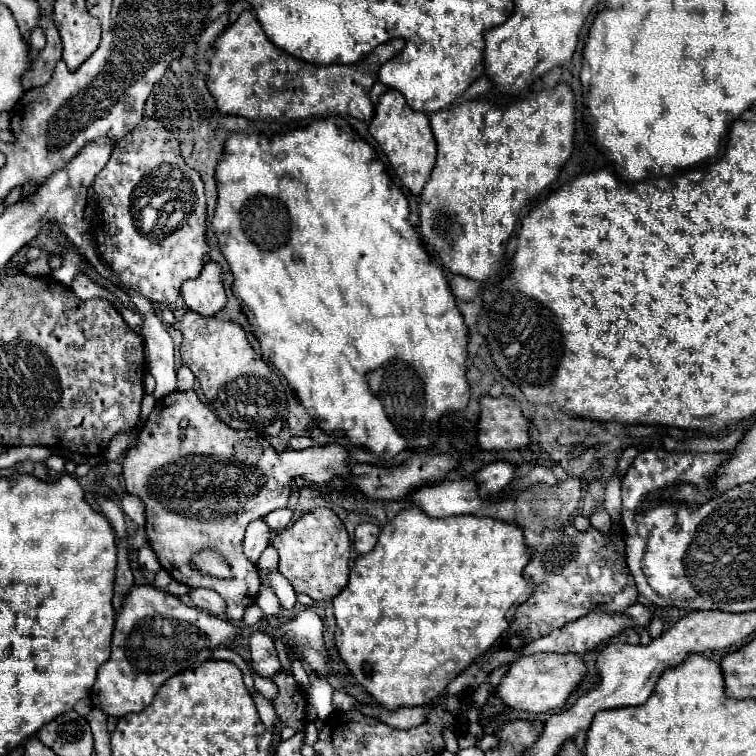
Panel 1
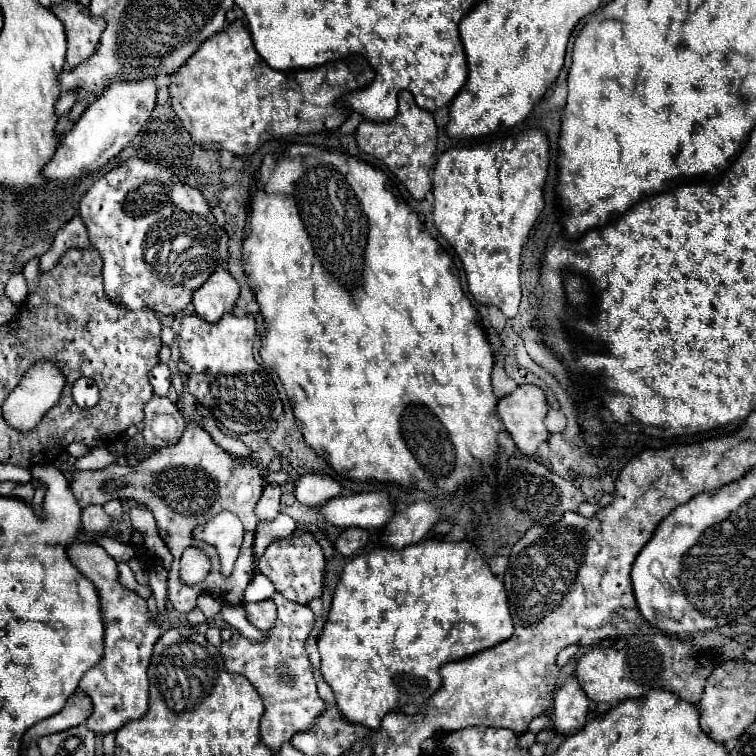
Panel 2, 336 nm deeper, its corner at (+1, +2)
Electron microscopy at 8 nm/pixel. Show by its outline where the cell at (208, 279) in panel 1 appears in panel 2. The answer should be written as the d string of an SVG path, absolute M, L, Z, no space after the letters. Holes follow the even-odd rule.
M218 268L196 292L192 298L196 314L200 314L206 322L216 322L232 310L238 298L238 282L224 268Z

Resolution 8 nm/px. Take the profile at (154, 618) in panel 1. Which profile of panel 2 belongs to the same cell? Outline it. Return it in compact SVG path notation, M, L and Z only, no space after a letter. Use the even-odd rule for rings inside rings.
M82 540L76 542L70 548L70 560L88 574L88 580L92 580L102 600L102 616L106 622L104 658L96 668L84 674L84 678L80 680L80 690L90 696L94 704L92 716L86 720L86 726L96 734L106 736L132 720L140 720L144 712L148 712L150 682L146 672L154 644L162 634L162 626L148 610L146 600L120 584L118 562L100 544Z

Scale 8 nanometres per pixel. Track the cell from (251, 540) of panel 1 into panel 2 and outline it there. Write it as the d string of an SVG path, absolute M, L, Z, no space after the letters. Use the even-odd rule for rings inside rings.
M269 483L264 492L262 492L262 498L258 500L254 512L256 512L256 518L258 522L266 522L266 520L274 520L278 514L280 514L280 486L275 483Z

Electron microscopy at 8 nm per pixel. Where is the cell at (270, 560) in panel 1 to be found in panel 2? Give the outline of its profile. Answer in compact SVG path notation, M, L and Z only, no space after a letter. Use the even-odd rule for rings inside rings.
M222 604L222 610L220 610L222 618L234 626L240 634L244 634L248 640L254 640L254 642L260 642L264 640L264 632L260 632L258 628L252 628L252 624L248 624L246 616L244 616L244 608L242 606L230 606L230 604Z

